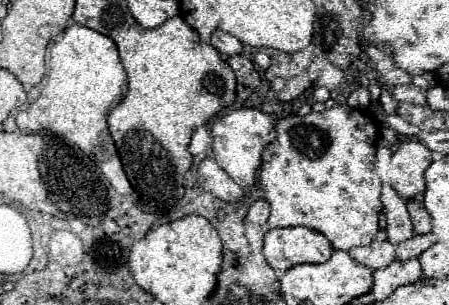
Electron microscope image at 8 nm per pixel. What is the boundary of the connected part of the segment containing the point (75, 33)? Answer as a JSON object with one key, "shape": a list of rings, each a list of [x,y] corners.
{"shape":[[[72,24],[50,48],[48,84],[30,108],[16,116],[16,124],[20,130],[28,132],[44,128],[66,136],[96,160],[104,176],[120,194],[128,194],[130,184],[124,176],[121,159],[108,130],[108,114],[120,104],[120,98],[124,98],[126,80],[128,76],[114,40],[82,24]]]}

